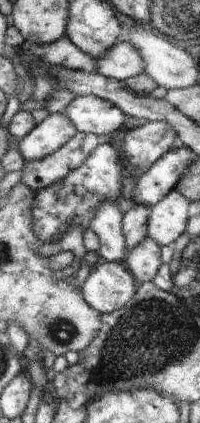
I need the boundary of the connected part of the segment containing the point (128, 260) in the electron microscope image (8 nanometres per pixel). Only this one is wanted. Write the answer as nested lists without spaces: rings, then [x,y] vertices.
[[[146,237],[133,249],[128,250],[122,260],[124,267],[135,280],[136,285],[151,282],[160,268],[160,247]]]

